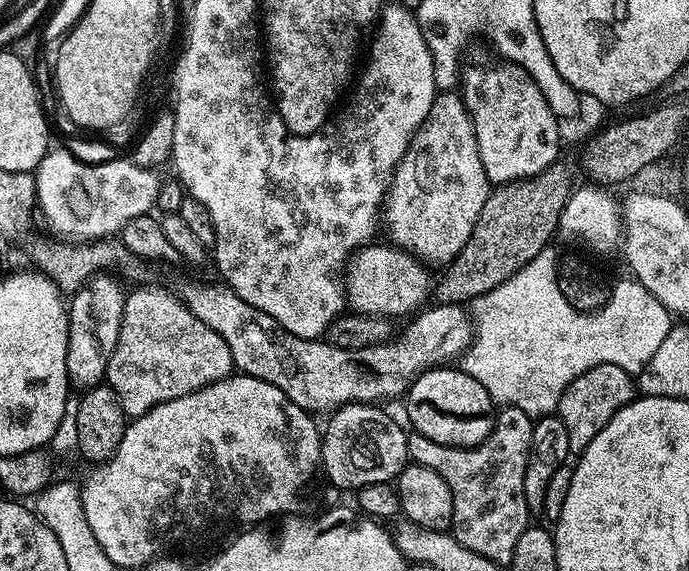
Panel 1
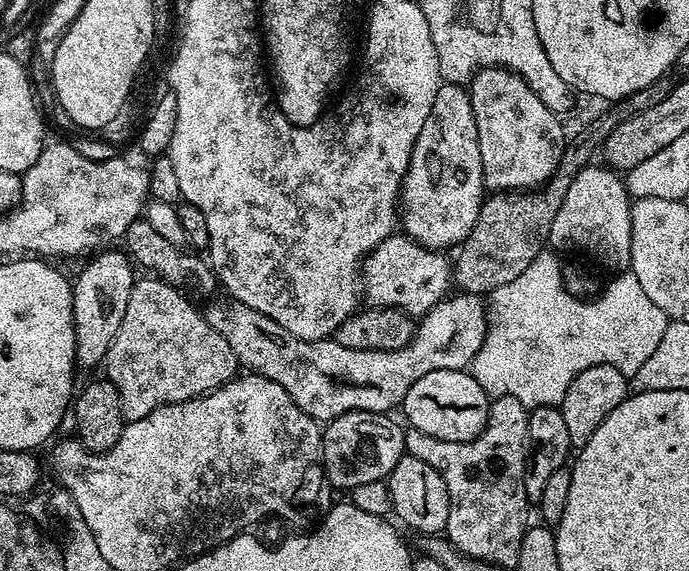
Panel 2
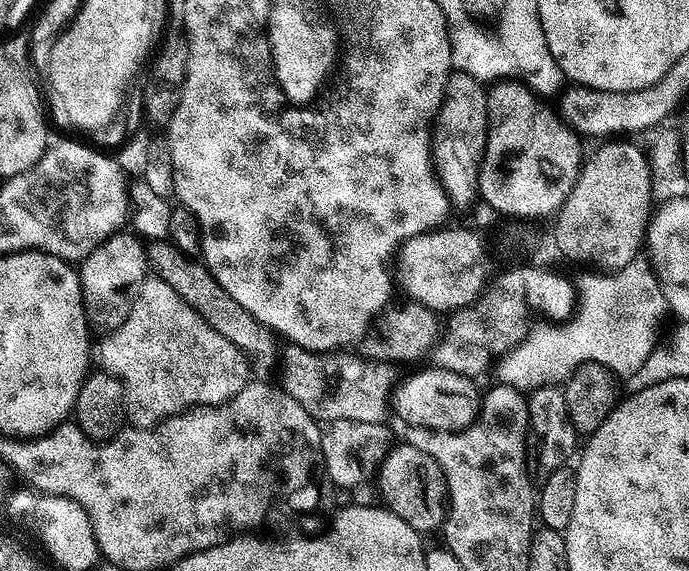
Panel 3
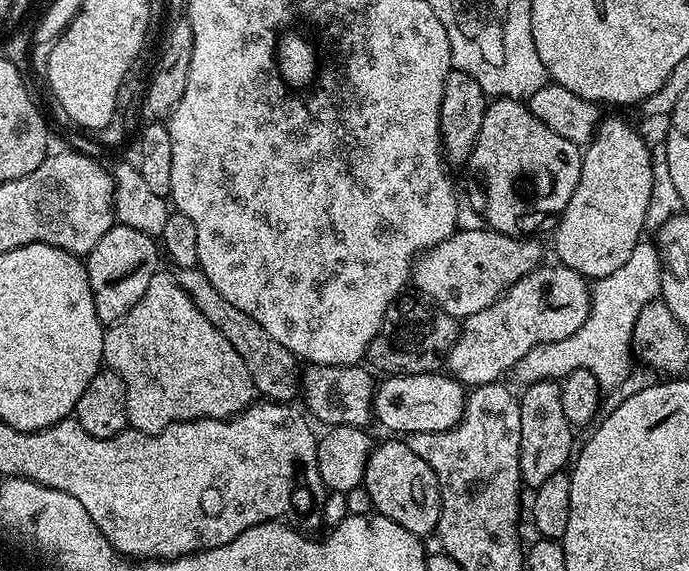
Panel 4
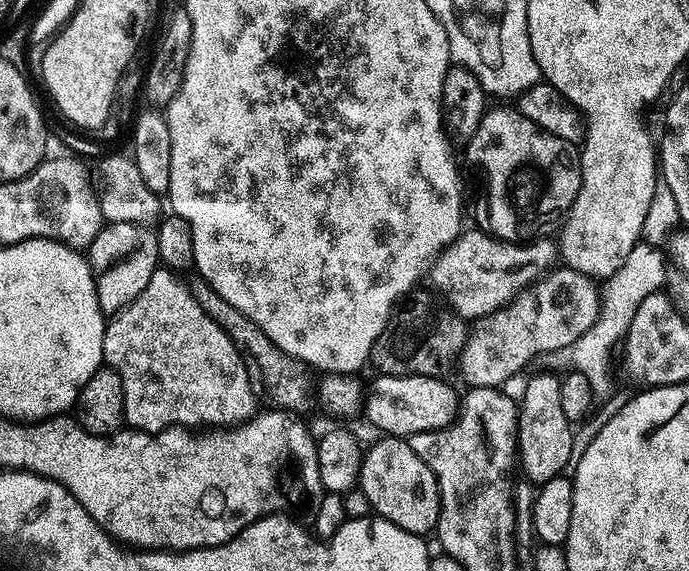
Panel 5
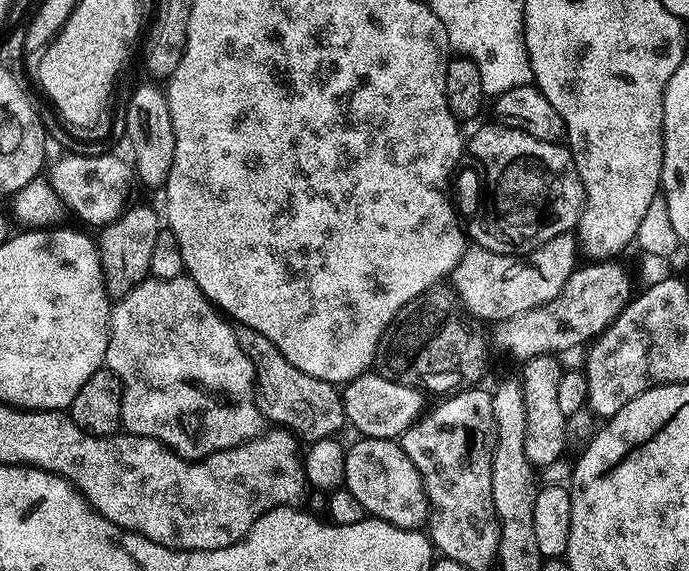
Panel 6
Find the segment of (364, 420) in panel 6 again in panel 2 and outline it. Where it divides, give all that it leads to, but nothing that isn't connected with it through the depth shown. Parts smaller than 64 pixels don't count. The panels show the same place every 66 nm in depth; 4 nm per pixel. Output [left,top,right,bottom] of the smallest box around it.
[402,370,490,442]

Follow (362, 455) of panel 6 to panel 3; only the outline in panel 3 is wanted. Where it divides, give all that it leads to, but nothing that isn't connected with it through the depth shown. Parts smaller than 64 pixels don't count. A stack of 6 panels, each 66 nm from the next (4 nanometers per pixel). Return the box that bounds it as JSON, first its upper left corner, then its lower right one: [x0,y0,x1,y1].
[378,443,446,534]

